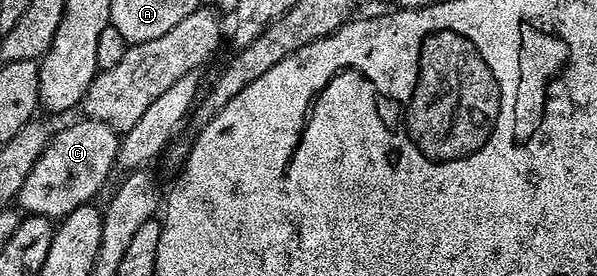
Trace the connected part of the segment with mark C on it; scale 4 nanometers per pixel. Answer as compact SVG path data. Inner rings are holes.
M83 117L80 123L72 127L56 130L47 140L47 147L37 157L33 169L29 169L23 187L17 196L17 203L24 207L27 215L43 215L52 221L62 221L73 209L90 204L91 199L107 183L111 175L111 167L116 166L115 158L119 152L120 136L112 127L90 117Z

